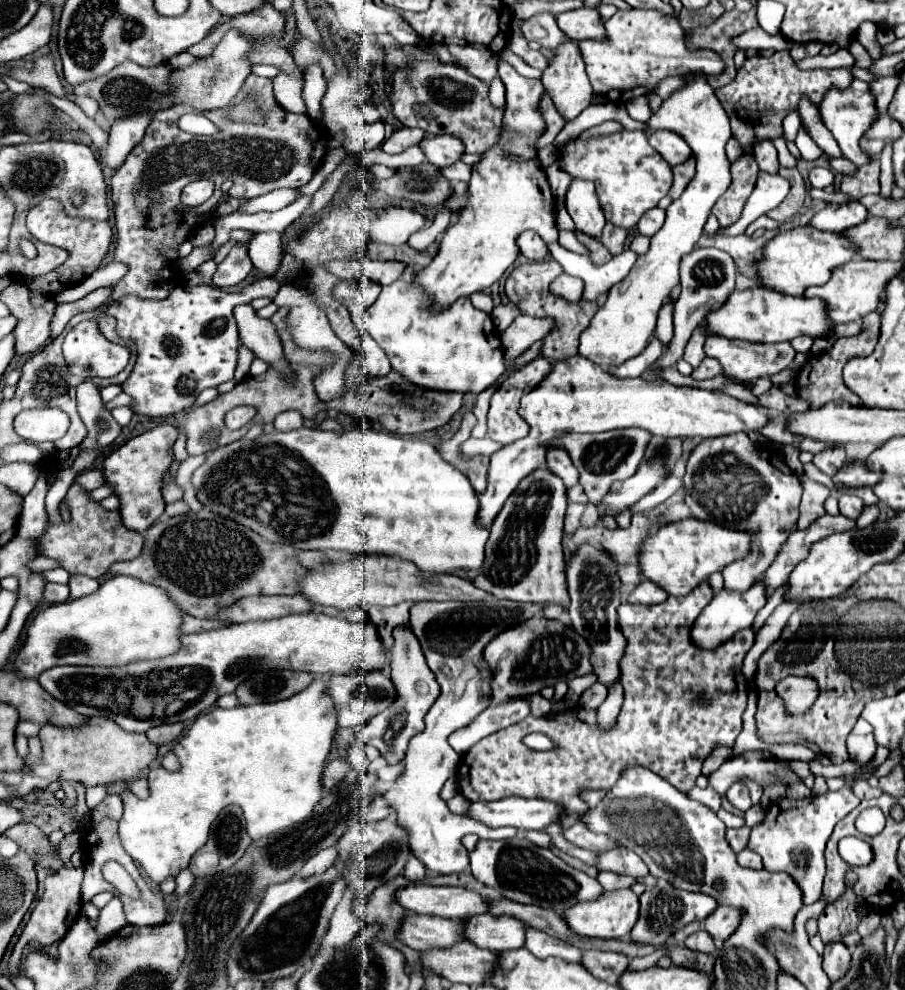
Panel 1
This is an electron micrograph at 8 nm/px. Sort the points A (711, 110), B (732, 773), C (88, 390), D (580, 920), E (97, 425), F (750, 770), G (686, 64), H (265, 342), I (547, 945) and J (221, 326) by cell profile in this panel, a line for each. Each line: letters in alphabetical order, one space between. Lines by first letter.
A
B F
C E
D
G
H
I
J

